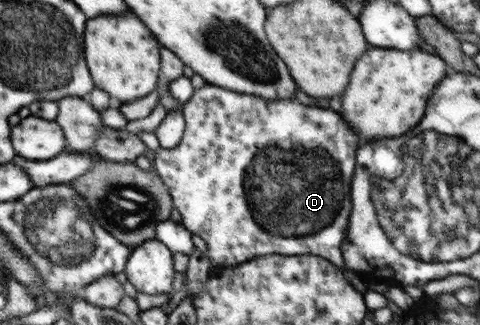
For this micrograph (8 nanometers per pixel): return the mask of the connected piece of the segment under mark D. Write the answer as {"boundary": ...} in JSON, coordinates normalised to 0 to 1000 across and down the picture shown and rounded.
{"boundary":[[[425,262],[408,274],[400,302],[385,314],[377,335],[388,357],[388,406],[381,431],[365,458],[340,458],[333,452],[313,474],[317,511],[327,523],[333,548],[346,563],[363,631],[379,662],[381,695],[404,723],[421,732],[431,754],[429,788],[446,825],[488,822],[517,806],[531,791],[550,785],[583,782],[592,788],[654,785],[667,788],[692,806],[702,825],[721,825],[721,806],[708,769],[708,754],[725,717],[725,671],[733,640],[731,554],[740,520],[740,477],[754,443],[754,431],[733,400],[733,391],[704,357],[696,338],[671,338],[654,326],[633,326],[625,314],[575,314],[525,295],[523,289],[500,289],[481,277],[460,274],[456,265]]]}

